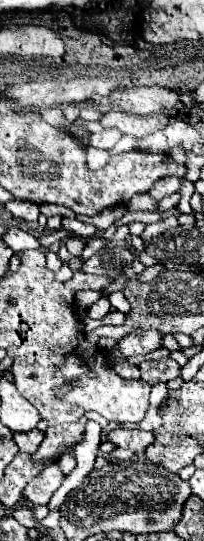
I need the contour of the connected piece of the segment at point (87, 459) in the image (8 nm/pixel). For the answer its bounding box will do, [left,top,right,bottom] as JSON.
[56,420,101,497]

